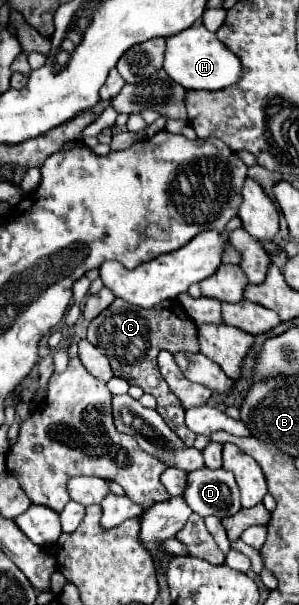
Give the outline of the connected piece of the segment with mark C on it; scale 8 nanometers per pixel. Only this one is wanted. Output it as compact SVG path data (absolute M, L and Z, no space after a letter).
M115 299L101 315L97 315L87 327L87 341L103 351L109 359L113 373L125 379L131 385L139 385L145 393L151 393L157 399L157 413L171 425L171 429L191 447L195 441L195 433L187 429L183 417L185 409L181 407L179 399L171 393L169 385L163 381L159 367L157 367L157 353L161 349L169 349L171 353L177 351L199 351L197 345L197 327L187 317L185 309L179 301L163 301L151 309L143 309L137 305L129 305L123 299Z

